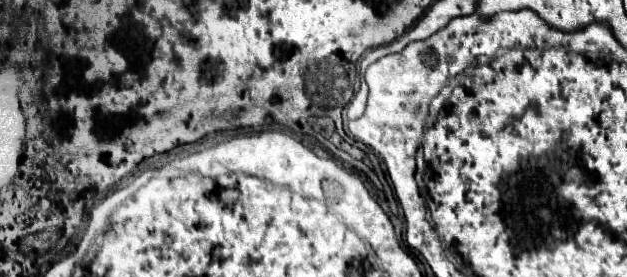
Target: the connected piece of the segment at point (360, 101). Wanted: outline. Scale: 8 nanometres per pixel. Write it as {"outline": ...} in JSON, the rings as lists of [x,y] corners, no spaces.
{"outline":[[[363,83],[361,89],[357,91],[357,95],[355,95],[355,97],[349,101],[349,105],[347,105],[347,117],[349,117],[349,119],[361,117],[363,111],[365,111],[365,103],[367,103],[367,85]]]}

